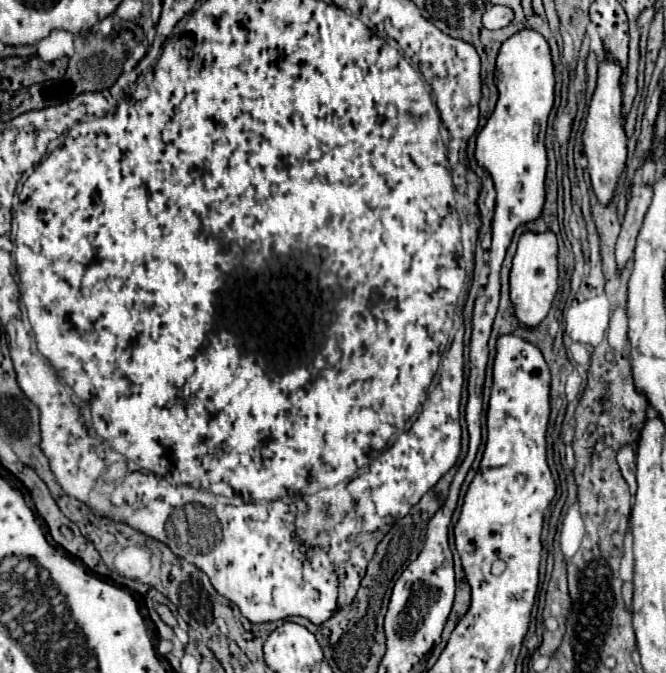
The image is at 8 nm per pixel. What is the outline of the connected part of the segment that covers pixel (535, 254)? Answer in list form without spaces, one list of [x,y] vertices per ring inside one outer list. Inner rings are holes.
[[[552,230],[544,232],[522,232],[518,240],[518,250],[514,256],[510,272],[510,298],[516,308],[516,316],[526,326],[536,326],[548,314],[548,308],[558,290],[558,266],[556,266],[556,234]]]

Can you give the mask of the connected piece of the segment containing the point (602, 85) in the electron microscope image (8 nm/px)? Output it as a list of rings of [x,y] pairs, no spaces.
[[[604,56],[598,64],[598,84],[596,92],[588,106],[586,126],[582,134],[584,154],[588,158],[588,172],[592,178],[592,188],[602,204],[612,200],[616,182],[624,172],[626,164],[626,134],[624,134],[624,120],[622,120],[622,74],[624,68],[612,60],[612,56]]]

